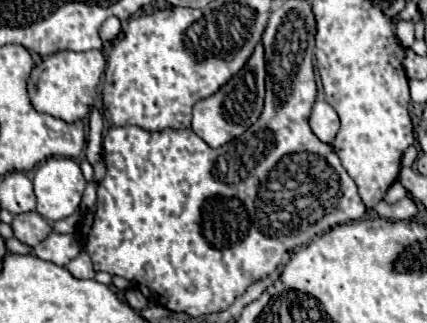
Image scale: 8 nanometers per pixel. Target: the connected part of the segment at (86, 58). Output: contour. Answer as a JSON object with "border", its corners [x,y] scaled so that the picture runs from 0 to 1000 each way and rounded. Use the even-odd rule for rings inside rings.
{"border":[[[234,155],[211,161],[136,161],[122,173],[108,173],[98,198],[89,198],[75,223],[75,241],[66,254],[66,285],[75,328],[89,347],[122,353],[131,365],[145,365],[155,378],[197,372],[201,353],[215,334],[220,291],[234,254],[234,235],[248,211],[248,186]]]}

